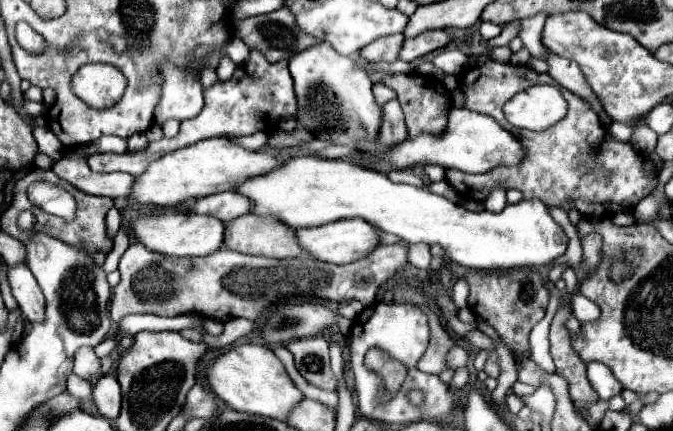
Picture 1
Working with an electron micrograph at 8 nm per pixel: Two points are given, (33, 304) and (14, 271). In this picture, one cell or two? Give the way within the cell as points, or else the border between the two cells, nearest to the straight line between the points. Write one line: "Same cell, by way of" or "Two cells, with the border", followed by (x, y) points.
Same cell, by way of (31, 301)

